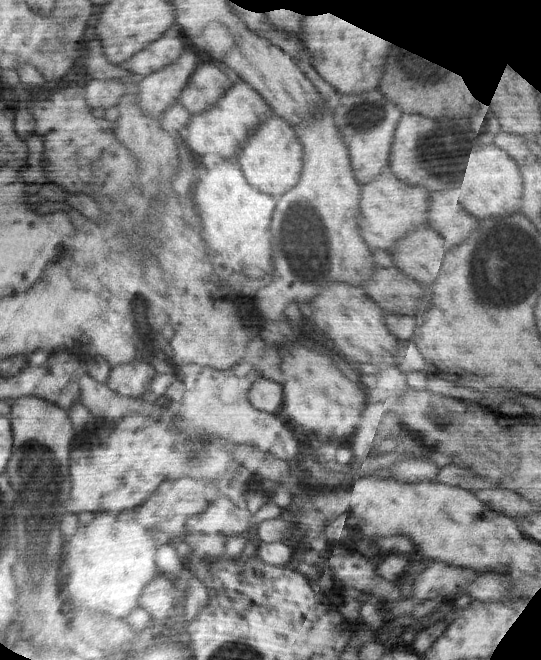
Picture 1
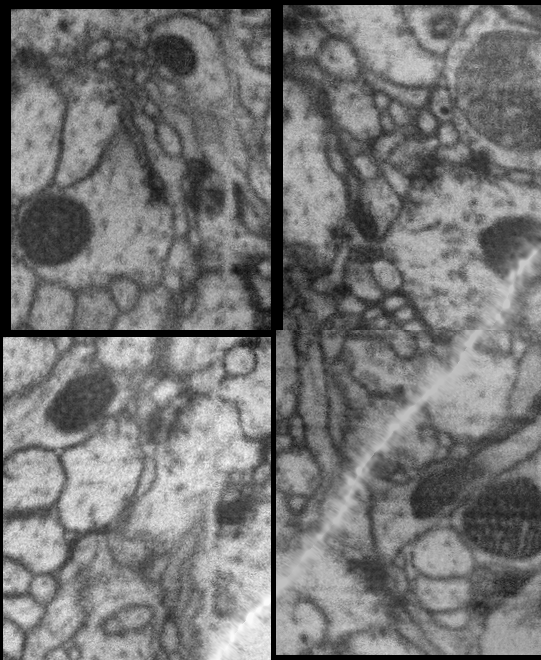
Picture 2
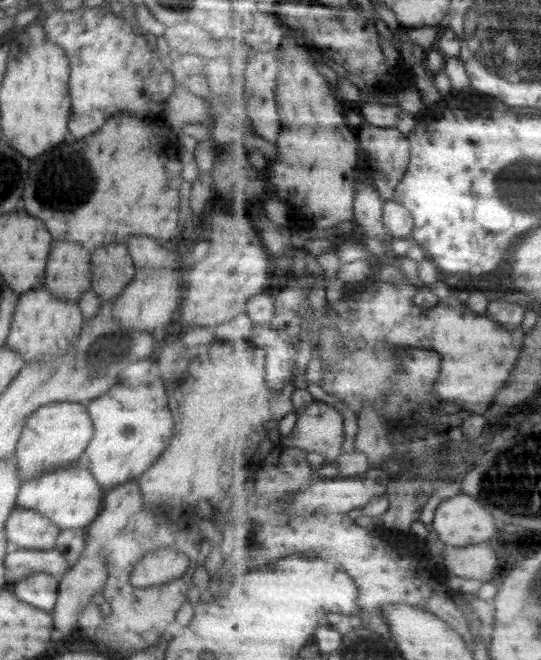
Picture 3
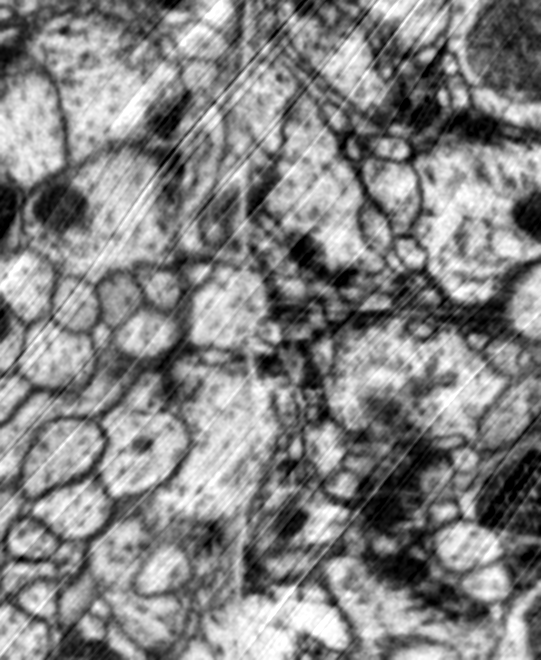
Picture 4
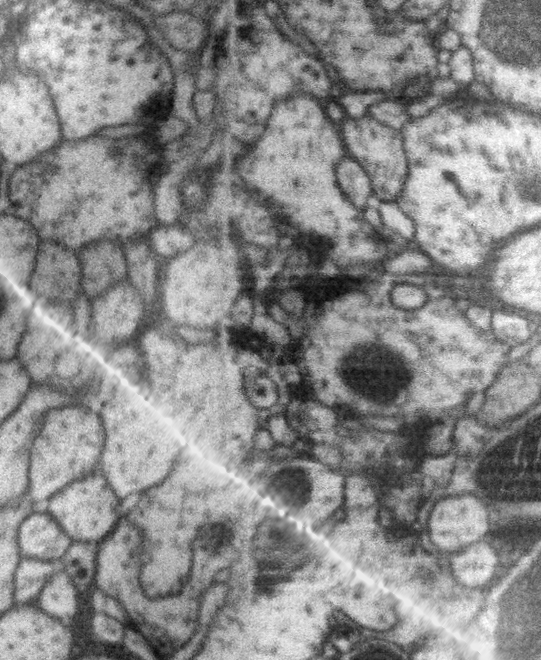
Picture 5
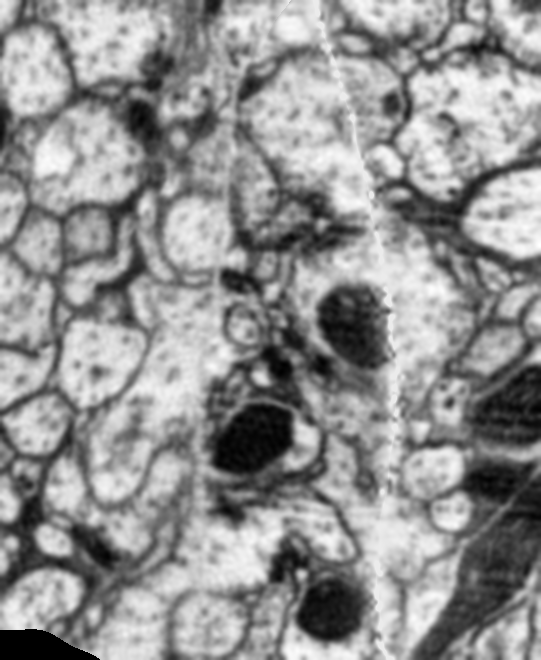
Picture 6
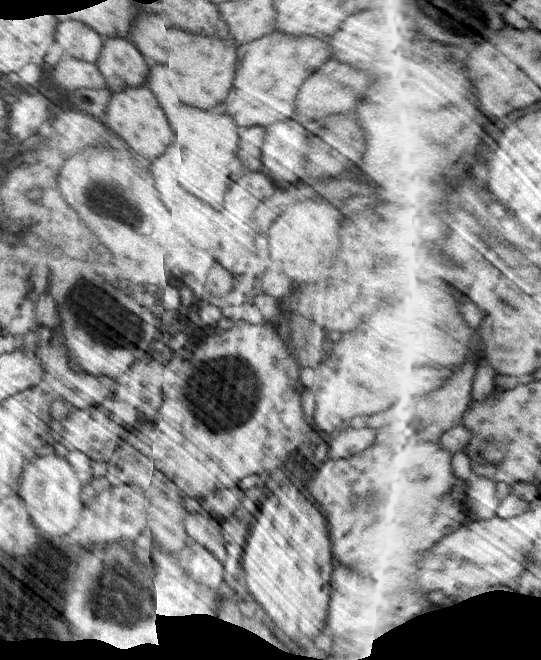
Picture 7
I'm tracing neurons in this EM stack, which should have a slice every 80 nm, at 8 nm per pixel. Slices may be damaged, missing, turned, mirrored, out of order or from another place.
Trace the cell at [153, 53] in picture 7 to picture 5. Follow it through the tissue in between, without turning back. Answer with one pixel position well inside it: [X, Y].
[7, 477]

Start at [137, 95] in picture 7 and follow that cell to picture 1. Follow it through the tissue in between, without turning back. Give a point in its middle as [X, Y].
[228, 126]

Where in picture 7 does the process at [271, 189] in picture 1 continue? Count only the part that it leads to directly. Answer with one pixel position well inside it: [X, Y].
[198, 71]

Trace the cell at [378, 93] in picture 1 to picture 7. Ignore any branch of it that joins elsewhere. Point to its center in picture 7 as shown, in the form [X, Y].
[252, 16]

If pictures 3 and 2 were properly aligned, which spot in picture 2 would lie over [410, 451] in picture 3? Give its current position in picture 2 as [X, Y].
[395, 485]

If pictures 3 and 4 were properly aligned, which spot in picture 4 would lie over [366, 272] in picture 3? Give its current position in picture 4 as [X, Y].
[376, 300]

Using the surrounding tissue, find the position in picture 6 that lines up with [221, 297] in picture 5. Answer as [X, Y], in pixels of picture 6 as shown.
[219, 239]

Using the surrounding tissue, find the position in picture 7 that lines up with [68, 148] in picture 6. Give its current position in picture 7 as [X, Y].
[442, 101]

